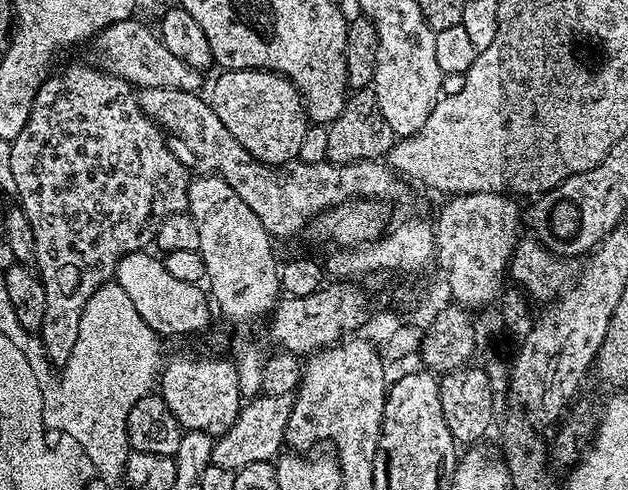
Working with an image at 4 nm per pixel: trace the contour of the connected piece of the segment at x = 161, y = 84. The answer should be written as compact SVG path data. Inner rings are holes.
M138 18L130 20L117 20L106 28L100 28L94 37L95 49L91 56L96 65L102 71L112 76L119 76L132 86L143 88L159 88L158 90L185 90L186 92L198 93L203 80L200 69L191 68L177 54L169 54L169 50L163 44L162 39L153 28L142 24Z

